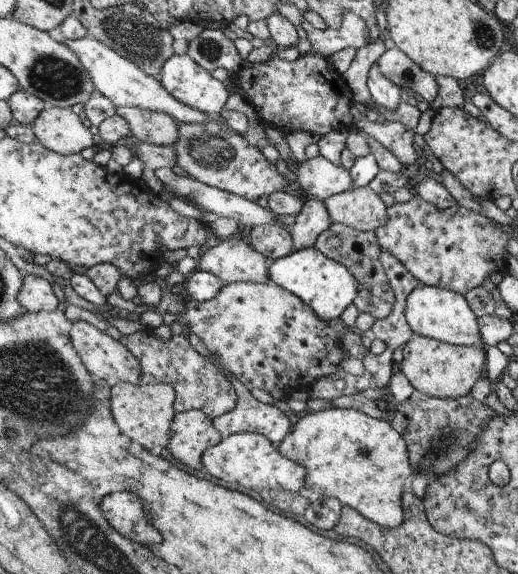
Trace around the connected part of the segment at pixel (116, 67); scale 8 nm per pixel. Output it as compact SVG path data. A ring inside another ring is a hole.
M86 34L81 39L66 39L61 36L59 38L61 43L66 44L78 56L79 63L87 69L91 80L94 81L95 89L113 102L116 107L139 107L151 109L151 111L163 111L178 123L209 123L209 119L224 123L220 115L201 113L171 97L157 78L147 75L141 67L137 67L137 63L128 61L126 56L112 51L111 47L103 45L95 37Z

